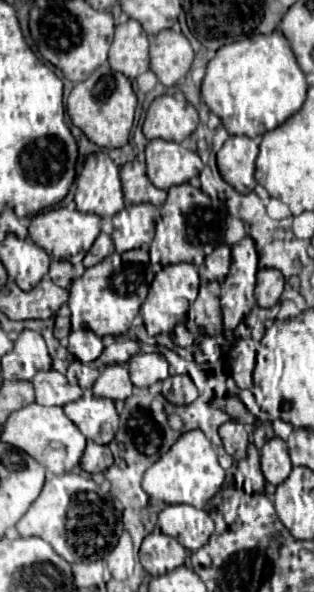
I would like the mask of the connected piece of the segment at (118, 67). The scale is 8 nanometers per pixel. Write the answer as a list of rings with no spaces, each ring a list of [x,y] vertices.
[[[130,18],[128,22],[116,26],[108,62],[112,70],[122,72],[132,80],[148,70],[148,34],[142,30],[140,22]]]

